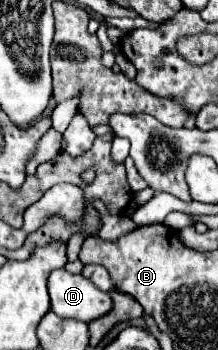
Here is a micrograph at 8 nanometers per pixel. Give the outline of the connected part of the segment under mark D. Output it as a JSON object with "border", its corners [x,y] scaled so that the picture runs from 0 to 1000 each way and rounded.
{"border":[[[298,766],[225,789],[234,886],[289,909],[427,920],[518,880],[500,840],[463,834],[381,783],[326,783]]]}

